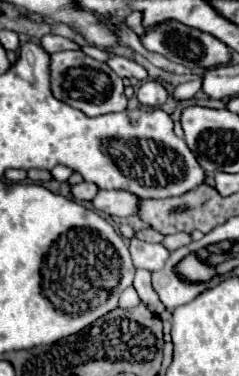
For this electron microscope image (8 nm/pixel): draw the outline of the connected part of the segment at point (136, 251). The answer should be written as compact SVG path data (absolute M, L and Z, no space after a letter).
M140 239L130 241L130 253L136 269L146 269L146 271L156 271L162 269L166 259L170 257L170 251L164 249L160 243L146 243Z

